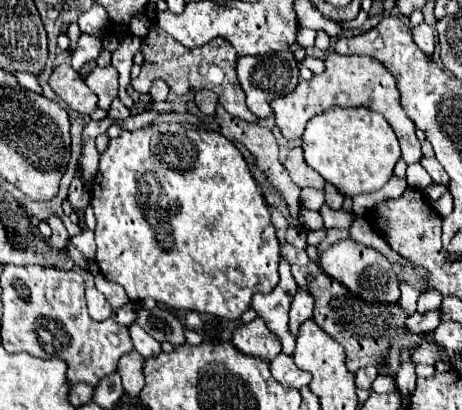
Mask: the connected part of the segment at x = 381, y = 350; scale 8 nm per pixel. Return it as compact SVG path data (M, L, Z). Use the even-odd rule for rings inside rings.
M288 242L282 244L282 258L292 266L292 276L296 278L298 286L314 294L314 314L312 318L316 324L330 334L336 342L340 342L346 348L346 366L352 374L356 374L360 368L374 366L382 368L388 366L390 376L394 376L400 370L400 354L402 350L410 348L412 356L410 360L414 364L436 364L438 352L436 348L422 340L422 334L410 334L406 328L408 314L402 310L400 302L394 304L366 304L366 300L358 300L348 288L342 288L332 276L326 276L322 272L320 264L310 260L304 250L298 250L290 246Z

